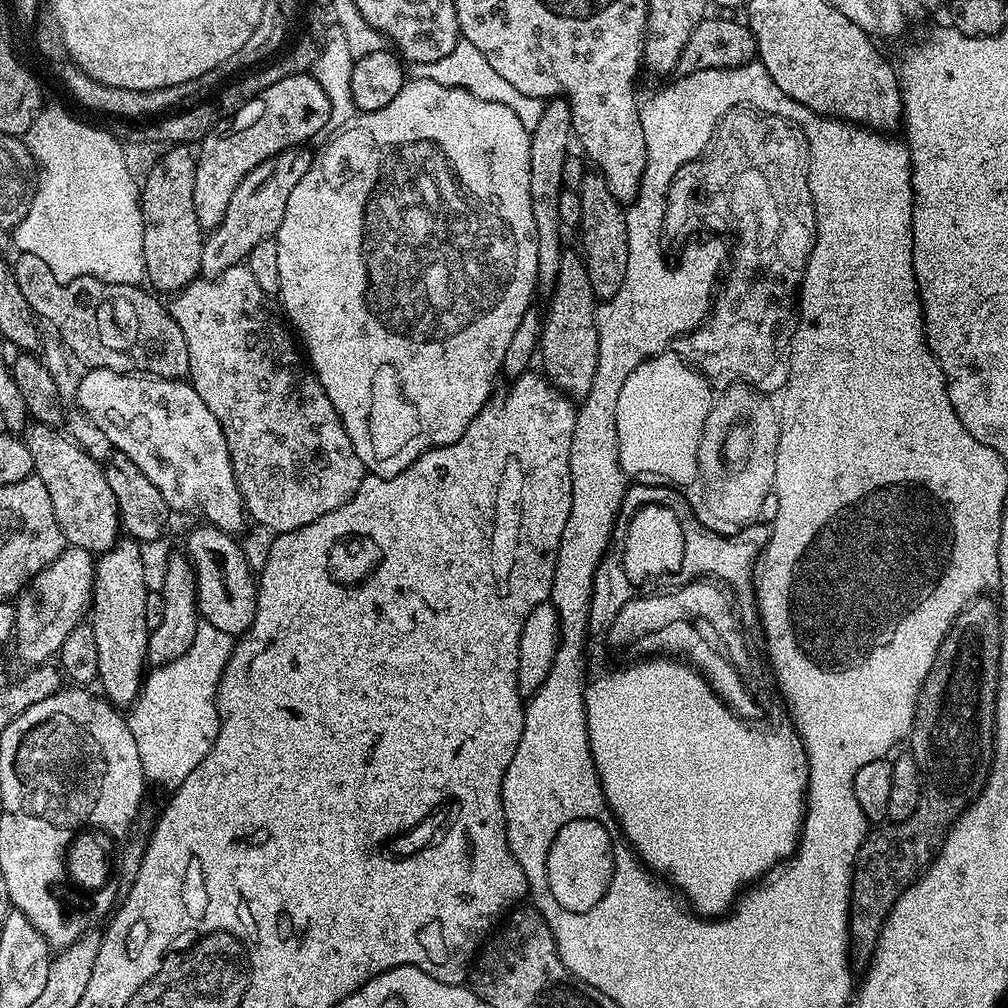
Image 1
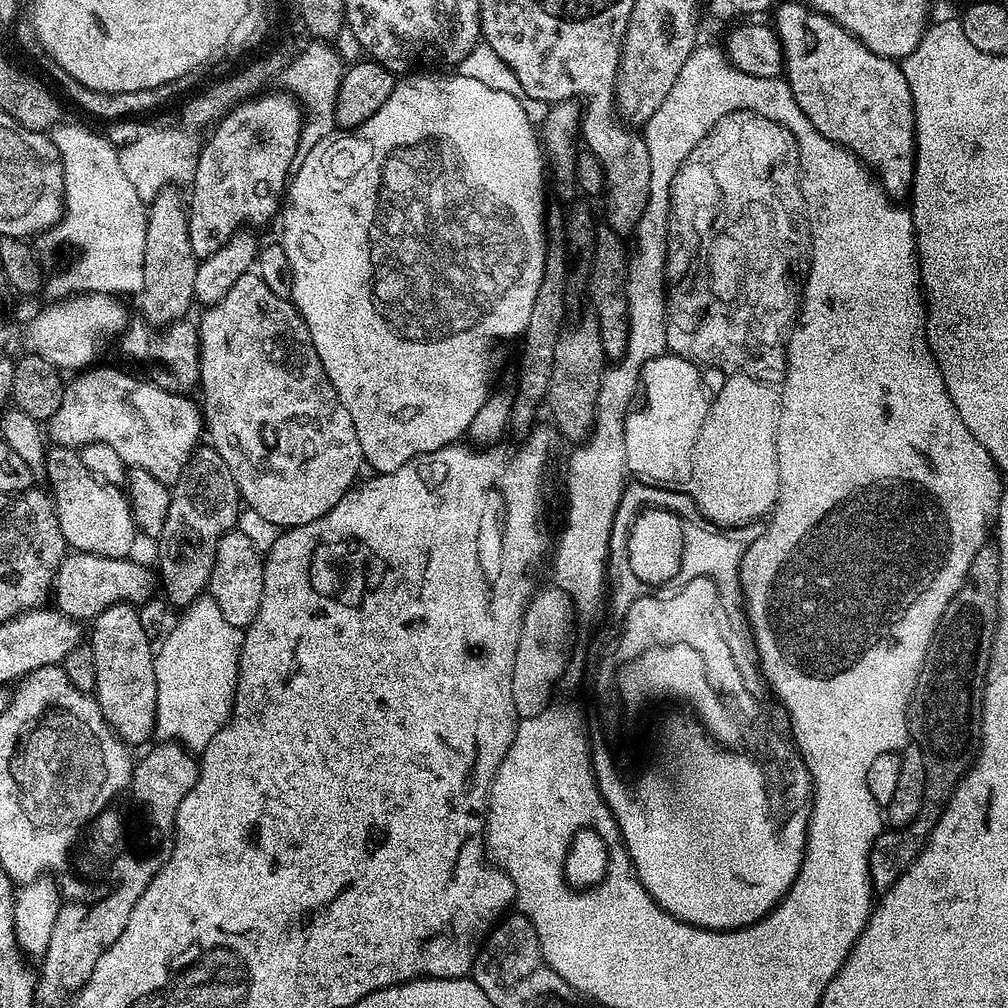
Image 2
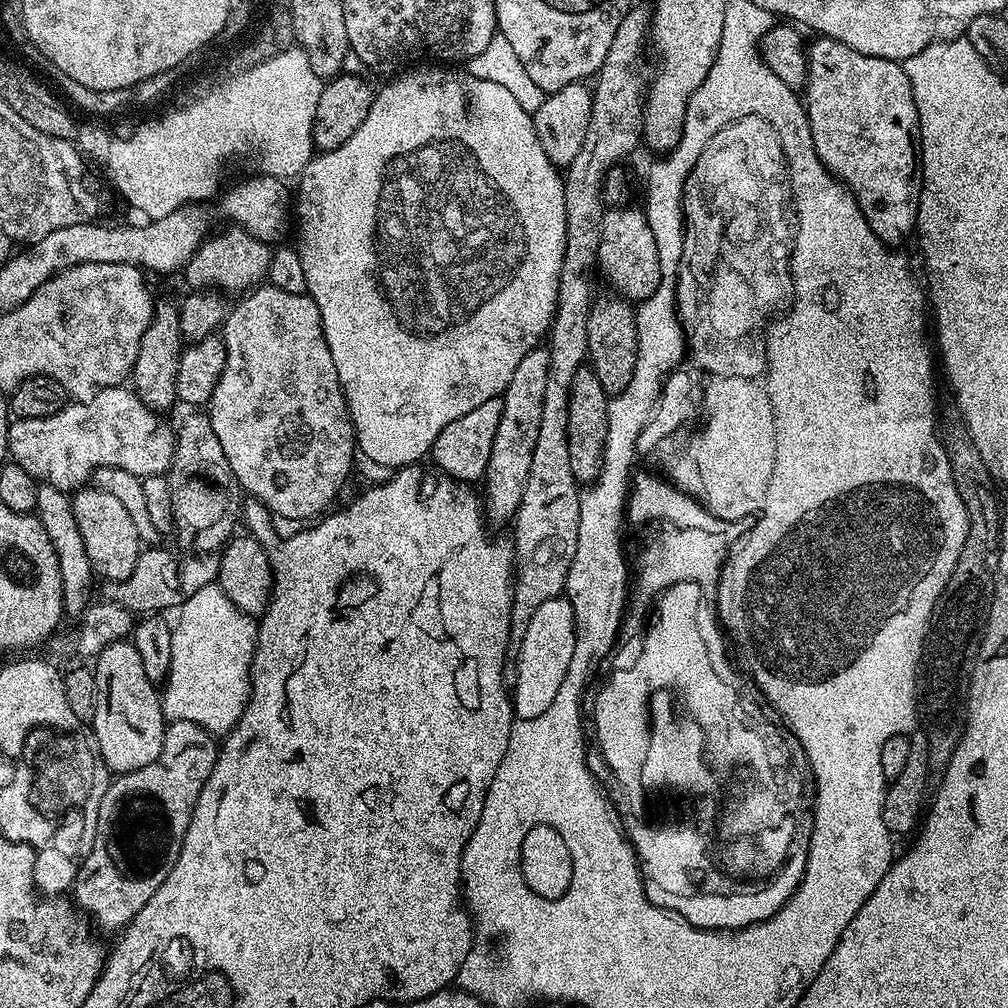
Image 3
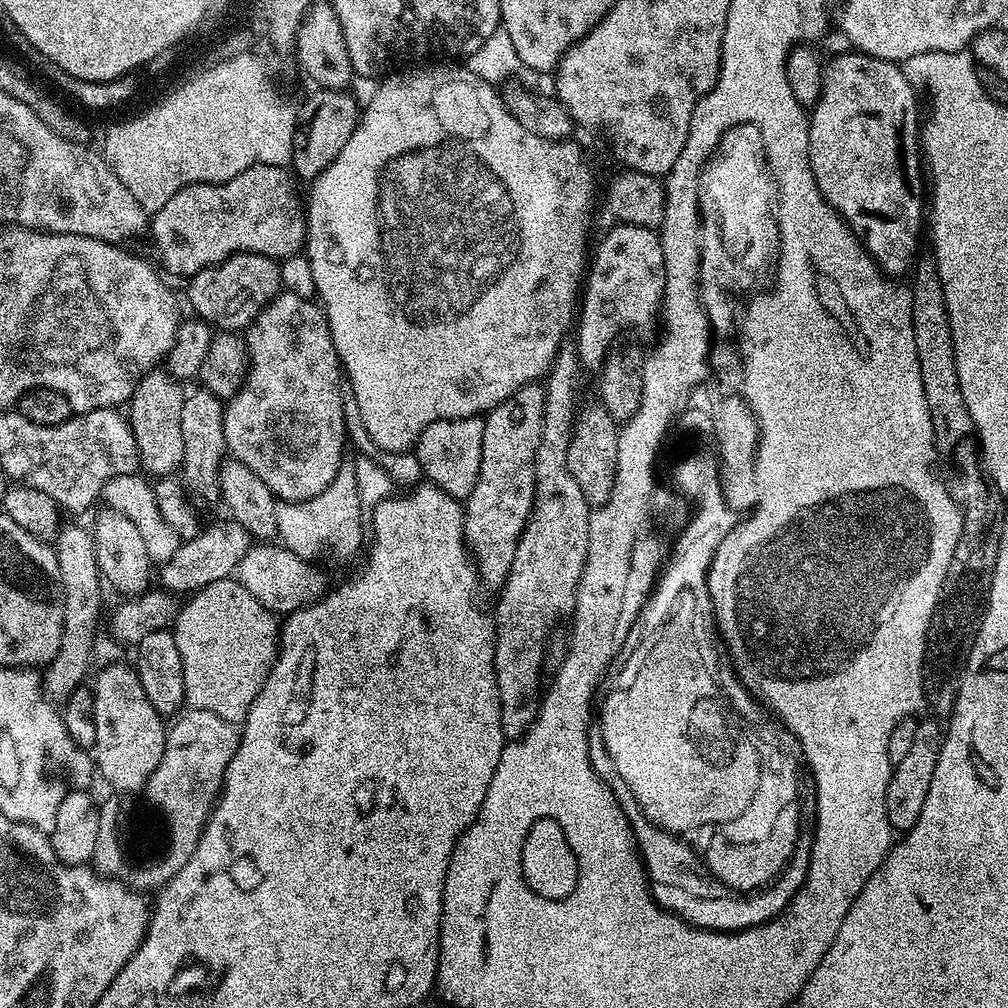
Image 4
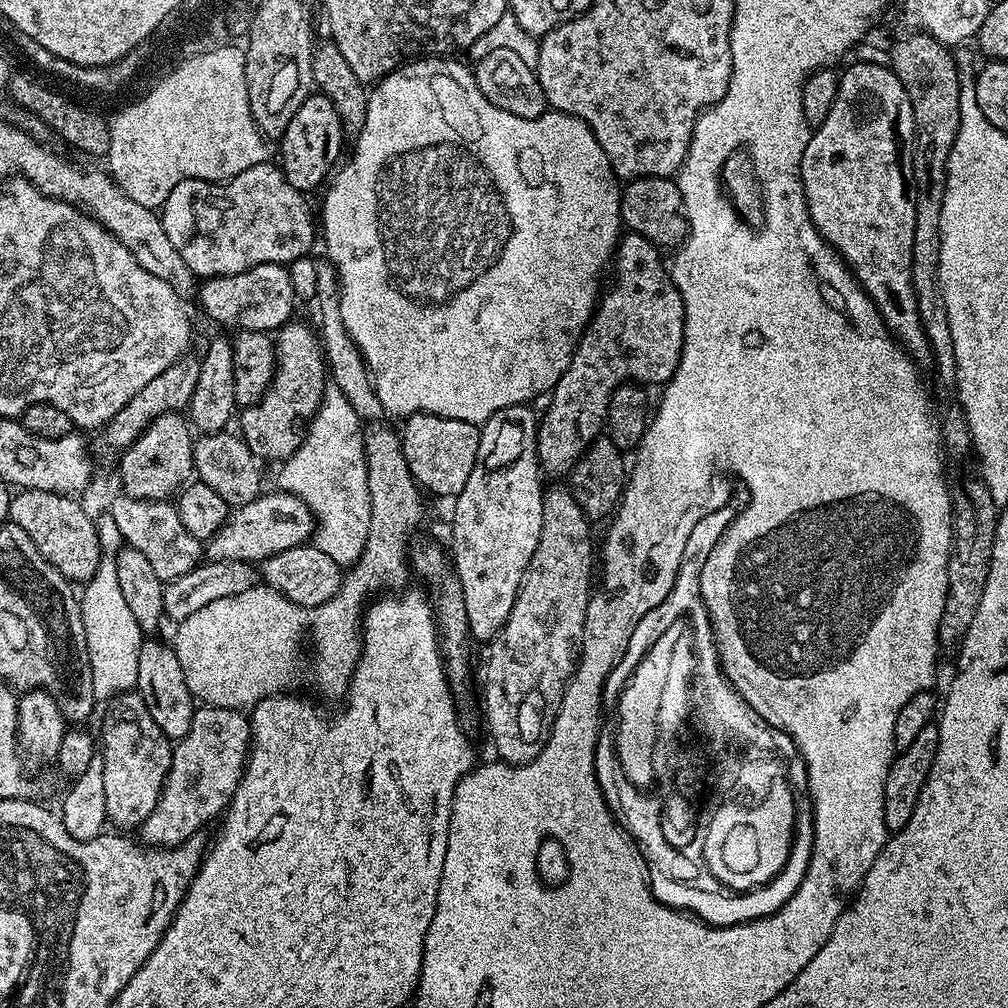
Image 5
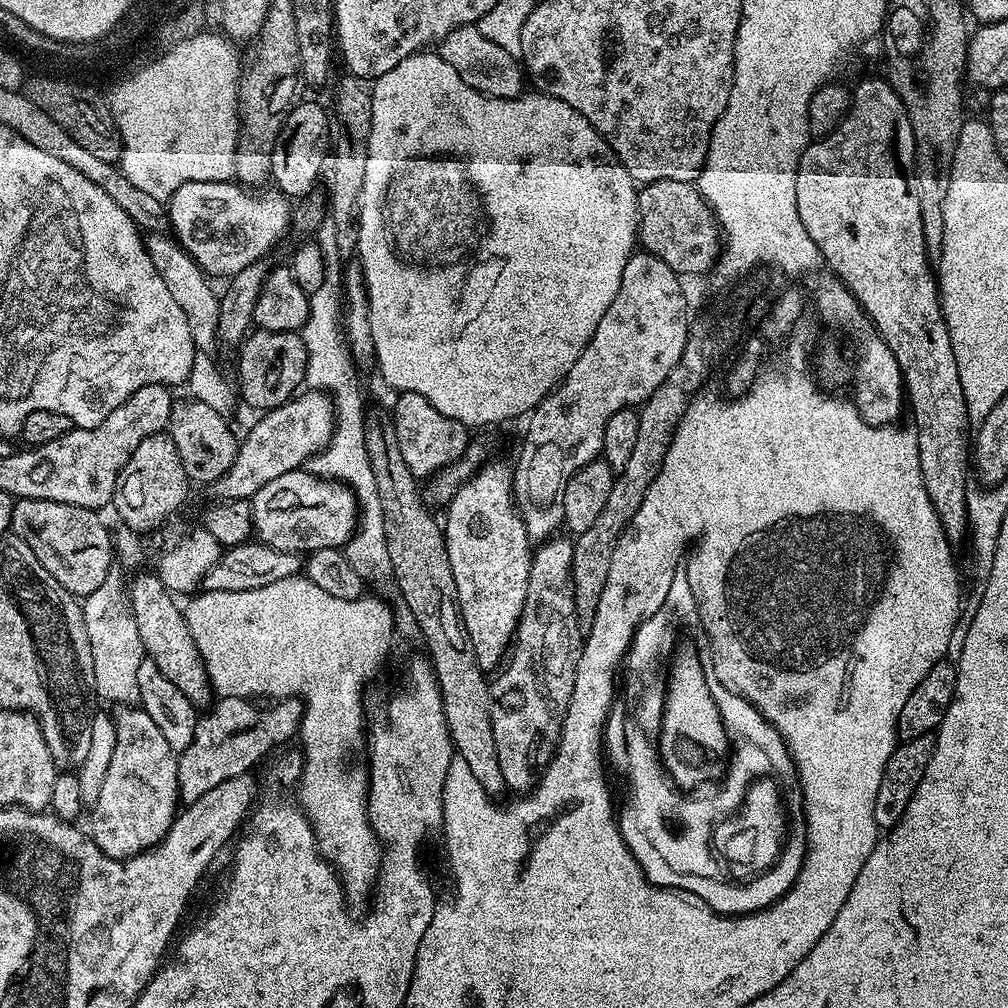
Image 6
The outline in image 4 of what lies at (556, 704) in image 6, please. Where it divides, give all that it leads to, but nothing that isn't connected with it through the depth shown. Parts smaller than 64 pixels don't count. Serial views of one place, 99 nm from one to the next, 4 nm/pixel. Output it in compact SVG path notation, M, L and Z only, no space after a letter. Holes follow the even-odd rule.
M565 342L560 345L558 354L550 366L548 375L543 381L544 386L544 417L542 418L542 434L538 442L538 450L534 454L534 474L536 475L536 485L534 486L534 502L532 503L532 513L518 538L518 550L514 550L514 562L510 562L510 574L504 580L503 588L499 589L498 596L500 601L496 604L494 611L494 623L496 626L496 649L494 650L494 666L496 667L496 685L500 691L500 722L504 727L505 737L519 738L532 727L533 720L536 719L538 711L538 693L540 688L540 667L544 664L544 643L548 640L548 635L552 632L552 627L560 619L571 617L572 611L576 609L576 599L578 598L578 586L582 578L582 570L586 562L586 550L588 549L588 531L590 530L590 518L592 517L592 508L582 498L582 490L578 487L578 482L574 479L574 474L570 474L570 466L566 466L566 454L568 453L568 443L572 437L574 427L574 413L577 411L576 404L576 379L582 373L580 355L576 352L576 345L572 342Z

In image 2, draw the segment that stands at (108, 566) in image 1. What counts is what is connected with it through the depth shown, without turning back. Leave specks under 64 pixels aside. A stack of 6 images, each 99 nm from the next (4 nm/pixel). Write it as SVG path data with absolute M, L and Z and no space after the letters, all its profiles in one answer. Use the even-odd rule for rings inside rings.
M115 604L98 614L90 624L90 643L94 650L96 671L95 697L106 722L129 746L147 745L156 731L154 644L142 630L139 611L130 604ZM92 628L92 632L91 632ZM92 636L92 637L91 637Z

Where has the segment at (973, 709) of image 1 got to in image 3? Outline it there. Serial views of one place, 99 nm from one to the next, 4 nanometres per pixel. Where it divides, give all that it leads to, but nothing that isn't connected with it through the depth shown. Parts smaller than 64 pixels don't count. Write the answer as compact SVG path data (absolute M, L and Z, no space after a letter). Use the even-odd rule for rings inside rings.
M955 418L948 425L943 425L942 439L944 449L950 458L950 468L954 478L954 486L966 506L968 515L968 533L962 546L962 554L958 554L958 562L954 566L954 574L950 574L950 582L946 582L936 610L932 613L928 625L928 639L924 642L924 655L920 662L920 670L916 677L916 711L919 727L928 739L928 758L933 765L947 765L956 743L964 733L964 722L968 719L968 691L972 685L972 675L980 646L984 642L984 631L988 625L988 611L992 609L992 599L996 593L996 575L1000 561L1000 504L996 501L996 492L992 475L986 470L986 462L982 462L982 454L978 454L978 446L974 446L972 436L968 432L963 419Z

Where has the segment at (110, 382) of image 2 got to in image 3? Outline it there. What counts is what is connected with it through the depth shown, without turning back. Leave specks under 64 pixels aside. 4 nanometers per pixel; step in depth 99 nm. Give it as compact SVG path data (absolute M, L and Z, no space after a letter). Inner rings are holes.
M121 386L119 388L107 388L93 396L90 400L83 402L69 402L62 410L58 410L58 414L54 414L50 418L30 418L29 420L13 419L10 423L10 434L8 435L8 454L11 463L22 466L22 470L26 470L38 482L50 484L62 490L63 492L71 493L73 490L79 490L91 481L92 473L97 472L100 468L117 468L118 470L130 470L130 474L138 477L146 476L163 476L167 473L170 465L172 465L172 455L176 450L176 435L173 425L172 428L163 420L161 413L155 408L150 408L148 405L138 399L135 391L131 387Z

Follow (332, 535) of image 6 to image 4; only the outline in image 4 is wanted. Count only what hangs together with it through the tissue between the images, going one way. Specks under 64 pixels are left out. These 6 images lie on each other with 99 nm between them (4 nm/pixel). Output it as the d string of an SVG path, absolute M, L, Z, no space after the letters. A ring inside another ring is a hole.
M223 518L210 528L205 527L194 538L183 541L174 554L164 564L159 565L158 580L161 580L163 587L172 594L186 592L195 594L200 589L210 586L219 580L227 580L236 571L236 567L242 562L246 550L251 548L254 538L239 524L231 518Z

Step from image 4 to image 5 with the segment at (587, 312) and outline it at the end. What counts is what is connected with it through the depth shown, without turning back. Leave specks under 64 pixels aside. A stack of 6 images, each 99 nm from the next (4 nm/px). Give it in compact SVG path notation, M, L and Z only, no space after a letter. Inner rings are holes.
M629 231L627 234L621 235L614 253L614 268L616 264L616 273L612 276L612 285L603 289L602 295L596 305L596 311L592 313L592 318L585 328L582 338L578 342L578 346L574 350L574 354L570 358L570 366L566 366L566 374L562 374L562 378L556 383L556 387L550 393L552 401L548 404L544 416L539 421L536 429L536 457L540 459L540 470L545 477L548 476L564 476L567 477L572 471L572 467L580 461L580 456L585 452L592 443L601 435L602 429L605 427L608 418L608 407L610 406L610 398L614 394L614 390L618 390L618 386L635 382L641 386L649 386L648 384L657 384L663 386L672 379L672 375L676 373L676 367L680 361L682 354L682 342L684 341L684 307L682 306L681 295L674 286L669 269L666 267L666 260L660 257L661 249L652 244L646 237L640 236L638 233Z

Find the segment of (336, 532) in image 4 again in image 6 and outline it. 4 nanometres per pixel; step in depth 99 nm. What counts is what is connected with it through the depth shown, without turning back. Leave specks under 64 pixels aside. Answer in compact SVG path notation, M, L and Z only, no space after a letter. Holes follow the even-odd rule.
M330 214L324 217L315 232L314 242L322 250L326 276L321 289L309 295L307 320L300 331L307 350L305 385L313 391L324 391L332 396L336 407L336 429L332 432L331 442L319 455L308 461L306 468L321 479L338 480L347 484L355 493L359 508L358 523L355 535L345 544L345 556L361 580L369 584L371 593L391 603L395 635L399 639L401 637L408 642L419 643L423 639L421 627L411 613L410 606L401 598L401 590L394 578L389 547L386 545L385 516L382 514L381 498L378 497L373 466L365 446L366 398L362 382L358 380L359 369L354 363L344 335L344 257L338 250L337 231Z

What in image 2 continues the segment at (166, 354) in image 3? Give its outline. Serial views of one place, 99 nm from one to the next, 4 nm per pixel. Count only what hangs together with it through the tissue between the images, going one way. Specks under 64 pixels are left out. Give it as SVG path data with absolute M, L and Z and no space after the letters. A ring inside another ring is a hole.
M175 187L164 189L147 205L145 265L143 285L139 292L139 315L145 324L167 326L175 320L185 319L194 308L194 274L198 263L194 250L190 250L188 209L185 197L179 196Z

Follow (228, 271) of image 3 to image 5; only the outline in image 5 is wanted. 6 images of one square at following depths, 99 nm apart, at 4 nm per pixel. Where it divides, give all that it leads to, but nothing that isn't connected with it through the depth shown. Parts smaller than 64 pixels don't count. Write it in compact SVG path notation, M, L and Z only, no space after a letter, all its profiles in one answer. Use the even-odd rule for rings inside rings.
M262 264L235 276L209 276L199 285L198 301L200 308L216 324L229 324L232 330L245 332L275 333L293 319L292 311L298 307L298 301L294 294L294 286L290 286L290 274L287 267L282 264Z

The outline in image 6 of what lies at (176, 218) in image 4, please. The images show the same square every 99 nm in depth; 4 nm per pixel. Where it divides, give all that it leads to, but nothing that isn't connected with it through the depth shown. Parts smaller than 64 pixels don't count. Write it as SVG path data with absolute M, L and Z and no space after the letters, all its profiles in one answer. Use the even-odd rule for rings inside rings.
M216 181L216 182L190 182L186 183L184 186L180 186L175 194L172 195L171 199L168 201L167 214L169 216L169 225L177 238L179 244L190 253L191 257L194 258L195 262L201 269L205 271L207 275L216 277L224 276L223 278L230 278L239 270L244 270L246 266L252 265L254 262L265 259L269 254L268 252L276 247L287 234L289 235L291 229L291 211L292 204L289 197L285 196L283 192L276 188L270 188L267 190L254 190L248 189L245 185L242 185L235 181Z

